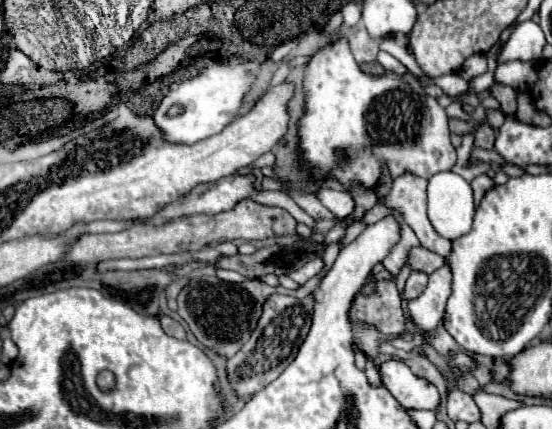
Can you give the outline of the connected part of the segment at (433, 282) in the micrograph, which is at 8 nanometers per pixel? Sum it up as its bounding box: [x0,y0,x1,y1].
[407,262,453,330]

